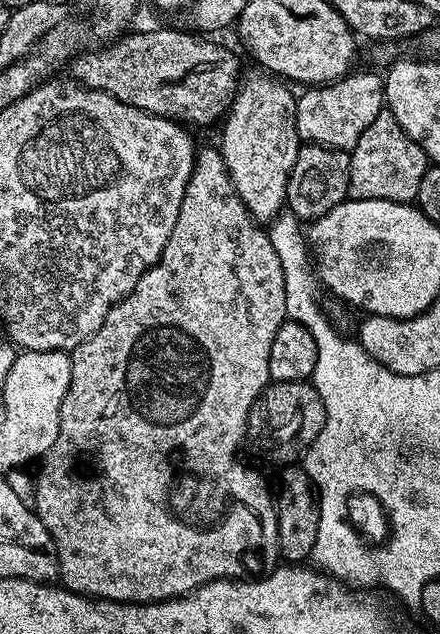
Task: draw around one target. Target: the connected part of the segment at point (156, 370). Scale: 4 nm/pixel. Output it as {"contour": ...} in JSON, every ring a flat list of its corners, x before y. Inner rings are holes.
{"contour":[[215,147,213,149,200,148,195,155,193,175,187,184,185,199,181,203,181,211,177,215,177,227,173,227,173,235,169,235,169,243,165,243,165,251,161,255,161,259,157,264,147,269,145,275,141,275,134,291,125,299,118,301,109,311,109,315,105,315,105,323,101,323,101,327,97,327,97,331,93,331,93,335,89,335,89,339,85,339,85,343,81,343,69,353,71,378,69,379,69,391,65,395,65,403,61,403,61,427,53,447,47,452,47,456,42,458,41,464,38,466,38,468,40,467,39,478,35,481,35,502,33,501,35,514,39,516,41,523,45,523,45,527,55,544,55,550,59,556,59,577,66,588,73,593,81,593,104,601,123,601,127,605,147,605,150,601,167,601,170,597,184,597,187,593,191,593,197,587,210,581,243,579,248,575,259,575,264,572,263,561,258,557,258,553,270,541,271,544,278,542,279,511,276,498,273,496,272,486,270,489,266,479,257,470,250,469,239,458,239,444,244,444,247,435,247,420,253,403,263,394,264,389,271,381,269,373,270,348,279,326,286,320,288,320,288,316,285,311,285,275,281,271,281,259,277,259,277,251,273,251,273,243,268,230,253,218,245,203,235,193,233,179,230,178,230,171,226,169,220,150]]}

